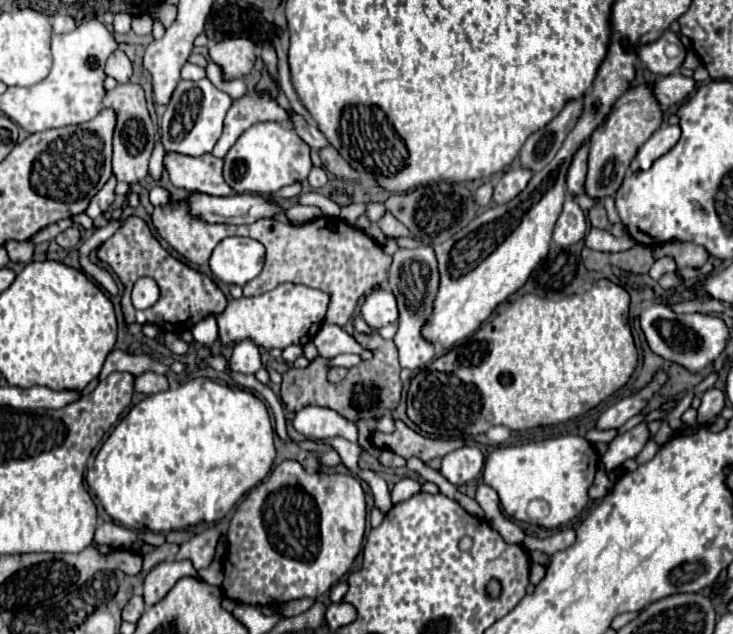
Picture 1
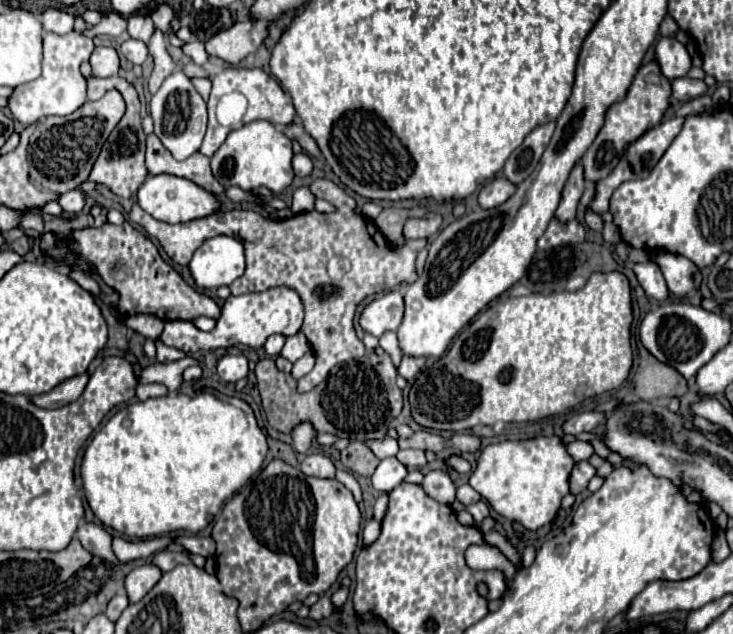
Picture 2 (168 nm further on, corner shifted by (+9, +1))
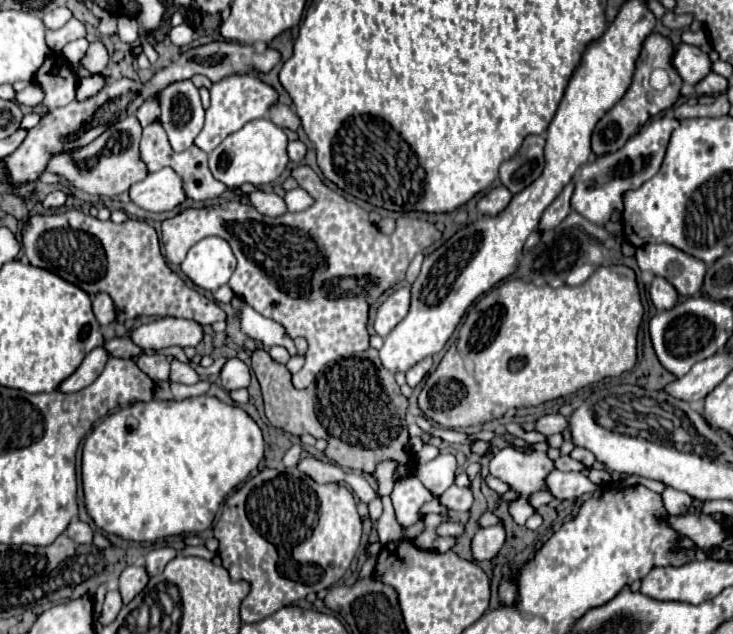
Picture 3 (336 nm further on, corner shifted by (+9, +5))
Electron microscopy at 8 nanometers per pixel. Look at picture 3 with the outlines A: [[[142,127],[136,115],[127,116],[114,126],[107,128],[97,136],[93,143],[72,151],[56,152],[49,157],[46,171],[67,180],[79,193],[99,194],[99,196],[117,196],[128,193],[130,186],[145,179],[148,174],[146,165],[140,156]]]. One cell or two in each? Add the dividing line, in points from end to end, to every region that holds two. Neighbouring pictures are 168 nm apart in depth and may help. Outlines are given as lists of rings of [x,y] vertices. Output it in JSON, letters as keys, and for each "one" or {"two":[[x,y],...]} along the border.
{"A":"one"}

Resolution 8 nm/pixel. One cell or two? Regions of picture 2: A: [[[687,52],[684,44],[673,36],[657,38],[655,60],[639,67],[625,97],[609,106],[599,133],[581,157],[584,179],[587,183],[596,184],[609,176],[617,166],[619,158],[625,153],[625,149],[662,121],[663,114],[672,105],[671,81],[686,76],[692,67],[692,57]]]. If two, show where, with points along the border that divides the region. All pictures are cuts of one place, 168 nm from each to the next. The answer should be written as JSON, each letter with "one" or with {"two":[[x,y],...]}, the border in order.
{"A":{"two":[[653,61],[660,71],[670,81]]}}

